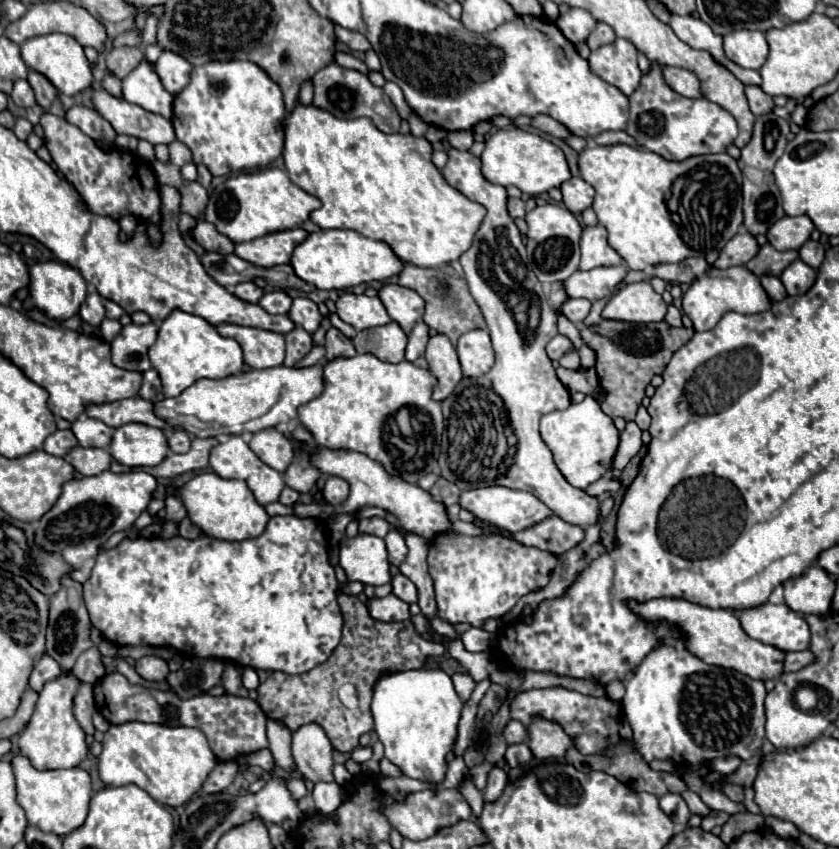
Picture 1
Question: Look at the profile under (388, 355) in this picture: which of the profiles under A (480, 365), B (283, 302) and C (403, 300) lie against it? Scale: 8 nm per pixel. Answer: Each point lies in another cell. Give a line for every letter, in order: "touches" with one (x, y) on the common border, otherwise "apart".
A: apart
B: apart
C: touches (400, 326)

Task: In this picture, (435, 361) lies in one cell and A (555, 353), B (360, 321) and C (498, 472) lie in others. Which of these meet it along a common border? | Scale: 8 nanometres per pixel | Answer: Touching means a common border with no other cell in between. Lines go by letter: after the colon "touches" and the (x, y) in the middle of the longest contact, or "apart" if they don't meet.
A: apart
B: apart
C: touches (453, 389)

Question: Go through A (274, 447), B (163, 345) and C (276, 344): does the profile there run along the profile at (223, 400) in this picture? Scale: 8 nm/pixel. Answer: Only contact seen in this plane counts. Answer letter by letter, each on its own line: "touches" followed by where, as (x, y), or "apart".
A: touches (264, 429)
B: touches (202, 378)
C: touches (267, 367)

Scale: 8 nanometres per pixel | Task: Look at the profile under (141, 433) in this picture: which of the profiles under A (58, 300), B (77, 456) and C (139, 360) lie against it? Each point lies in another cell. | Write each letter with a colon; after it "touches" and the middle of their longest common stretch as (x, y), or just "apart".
A: apart
B: touches (110, 454)
C: apart

